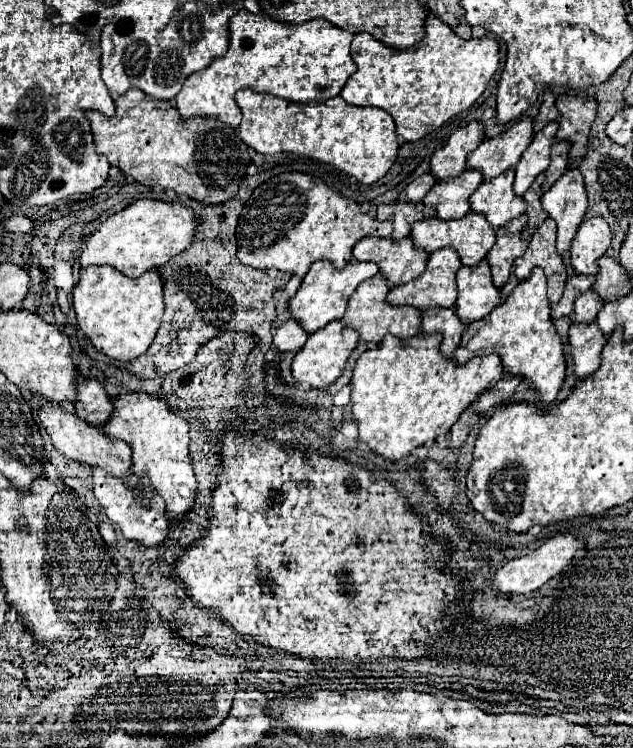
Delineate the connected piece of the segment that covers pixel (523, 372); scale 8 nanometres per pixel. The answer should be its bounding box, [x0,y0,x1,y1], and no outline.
[453,269,565,407]

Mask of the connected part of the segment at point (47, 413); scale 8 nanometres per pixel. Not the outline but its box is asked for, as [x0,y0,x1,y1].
[39,403,133,477]

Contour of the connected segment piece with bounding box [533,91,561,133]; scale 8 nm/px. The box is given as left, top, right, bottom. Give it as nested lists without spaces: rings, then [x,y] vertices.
[[[545,91],[545,95],[543,95],[543,105],[541,105],[539,115],[535,117],[535,123],[533,123],[533,131],[539,133],[547,123],[559,121],[559,119],[561,119],[561,115],[559,115],[559,111],[557,111],[557,107],[555,107],[555,97],[553,97],[551,91]]]

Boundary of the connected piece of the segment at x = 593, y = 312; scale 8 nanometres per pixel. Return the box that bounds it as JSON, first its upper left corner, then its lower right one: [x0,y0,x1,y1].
[573,291,605,323]

